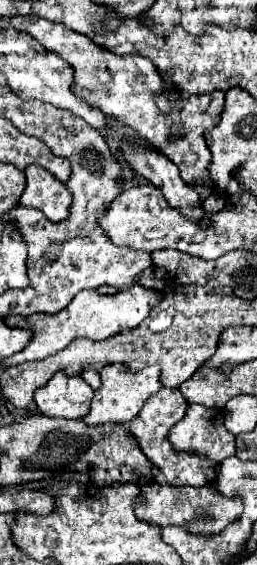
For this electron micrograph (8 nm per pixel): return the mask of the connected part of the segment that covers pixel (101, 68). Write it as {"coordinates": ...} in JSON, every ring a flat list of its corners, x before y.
{"coordinates":[[33,18,33,32,29,32,41,46,49,52,55,52,63,60,67,60,75,70,75,84,73,92,93,106,99,106,107,116,117,118,119,122,127,124,135,132,139,132,145,140,149,140,161,154,165,154,181,172,183,182,189,186,205,186,213,188,213,182,207,174,207,166,211,160,211,152,205,144,205,132,219,124,223,106,225,106,225,92,209,92,203,96,191,98,175,98,175,106,171,106,169,114,163,114,155,104,155,94,163,94,167,86,163,86,163,78,159,78,159,70,155,64,143,56,117,56,111,54,107,48,91,42,79,32,69,30,63,24,47,22,43,18]]}

